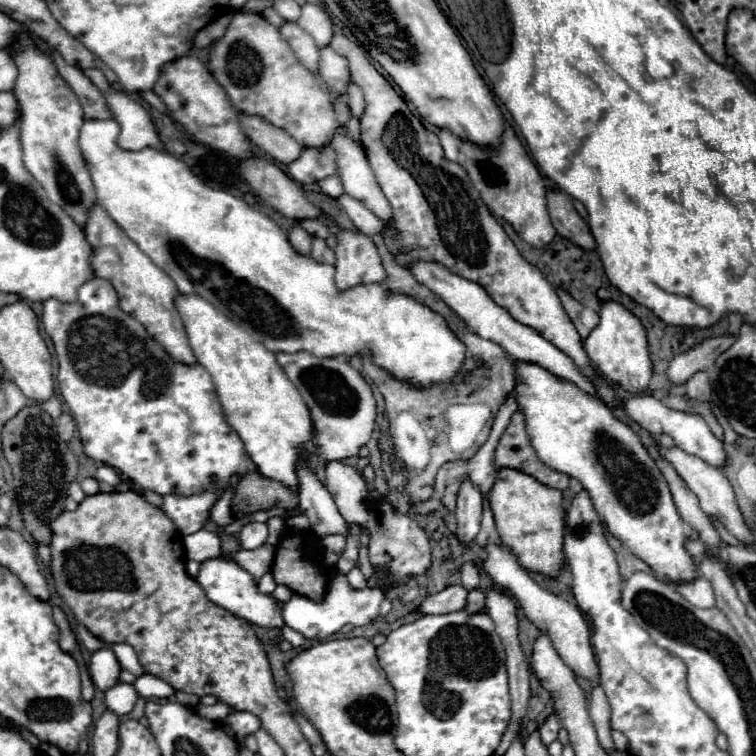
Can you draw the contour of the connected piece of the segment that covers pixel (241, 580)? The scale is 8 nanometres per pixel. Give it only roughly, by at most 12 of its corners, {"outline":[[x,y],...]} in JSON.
{"outline":[[205,560],[197,582],[231,614],[278,628],[293,648],[305,638],[233,560]]}

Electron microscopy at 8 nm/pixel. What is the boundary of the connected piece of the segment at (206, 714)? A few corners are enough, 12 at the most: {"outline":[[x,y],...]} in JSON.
{"outline":[[223,702],[215,706],[197,706],[205,720],[221,720],[231,712]]}

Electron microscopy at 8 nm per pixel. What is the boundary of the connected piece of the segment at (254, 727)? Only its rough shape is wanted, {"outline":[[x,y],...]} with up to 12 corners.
{"outline":[[231,712],[221,720],[239,744],[261,728],[257,716]]}

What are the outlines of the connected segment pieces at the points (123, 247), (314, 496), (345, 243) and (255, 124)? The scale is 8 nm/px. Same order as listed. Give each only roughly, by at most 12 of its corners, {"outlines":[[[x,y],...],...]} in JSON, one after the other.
{"outlines":[[[95,204],[97,278],[181,364],[197,364],[175,282]],[[299,464],[299,510],[311,530],[347,536],[331,494]],[[341,230],[326,239],[339,290],[383,282],[373,240]],[[243,116],[243,132],[279,164],[297,160],[305,146],[281,128]]]}

